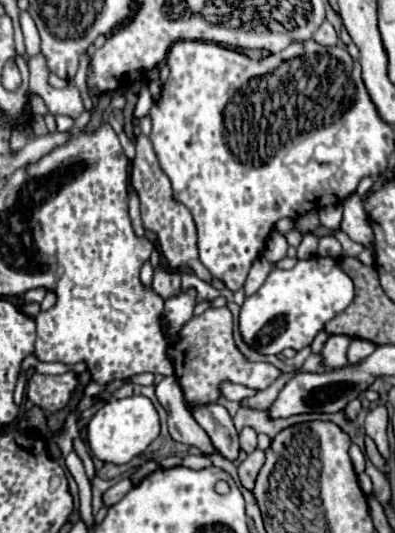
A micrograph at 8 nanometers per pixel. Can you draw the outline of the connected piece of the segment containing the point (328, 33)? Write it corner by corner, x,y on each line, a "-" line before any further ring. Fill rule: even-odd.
324,20
322,26
320,26
320,28
316,30
316,34
314,34
314,40
316,40
320,46
336,46
336,44
338,44
338,34
336,34
334,26
332,26
328,20

